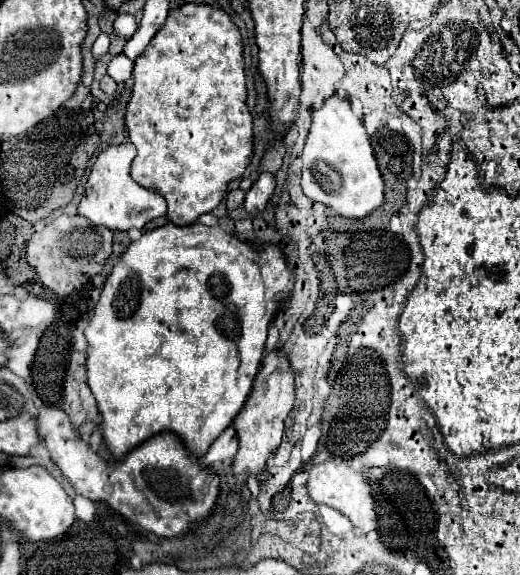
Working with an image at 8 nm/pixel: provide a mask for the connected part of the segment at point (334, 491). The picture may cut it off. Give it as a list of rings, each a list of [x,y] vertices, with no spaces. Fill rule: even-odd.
[[[325,462],[315,464],[309,468],[309,480],[307,480],[307,494],[315,504],[325,504],[341,514],[345,514],[355,528],[361,532],[371,532],[377,528],[377,514],[375,514],[375,502],[373,494],[369,492],[369,484],[363,474],[355,474],[347,464],[337,462]]]

